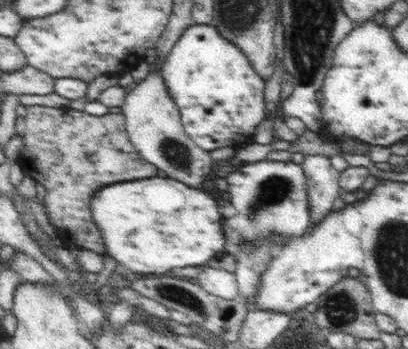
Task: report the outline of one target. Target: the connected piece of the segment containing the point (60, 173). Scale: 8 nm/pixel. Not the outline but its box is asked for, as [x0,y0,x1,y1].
[18,106,156,255]

